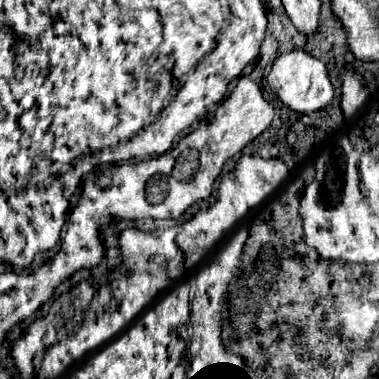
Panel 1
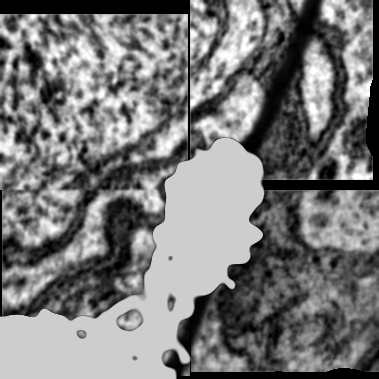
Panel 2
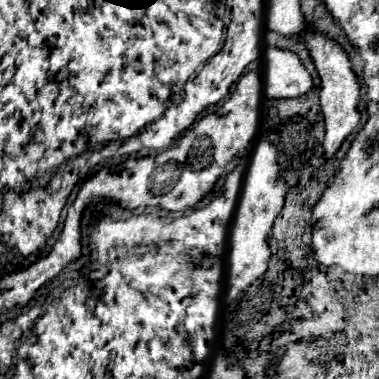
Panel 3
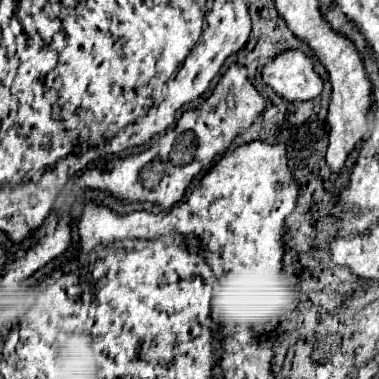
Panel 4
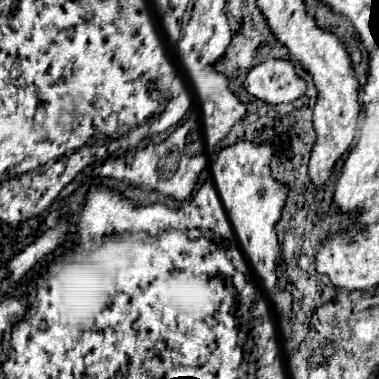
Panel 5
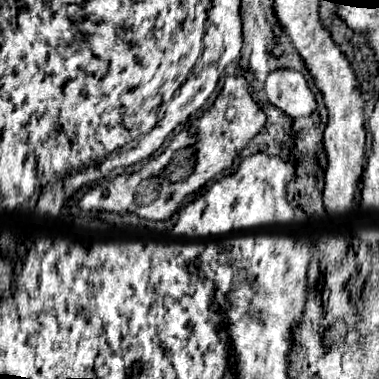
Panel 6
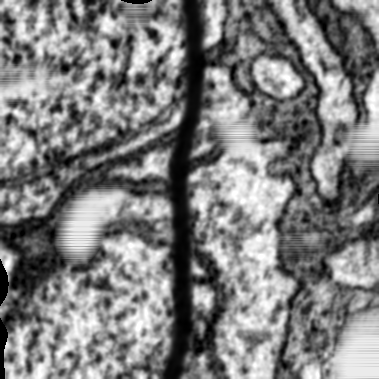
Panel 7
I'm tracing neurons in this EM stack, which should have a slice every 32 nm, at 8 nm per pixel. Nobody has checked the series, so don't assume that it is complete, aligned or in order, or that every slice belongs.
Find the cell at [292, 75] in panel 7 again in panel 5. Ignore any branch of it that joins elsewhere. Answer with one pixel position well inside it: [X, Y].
[273, 83]

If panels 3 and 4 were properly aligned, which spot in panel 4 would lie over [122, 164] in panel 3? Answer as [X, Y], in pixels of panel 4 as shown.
[110, 164]

